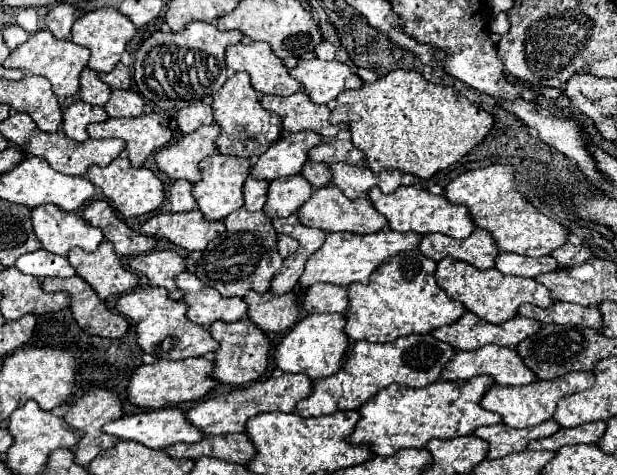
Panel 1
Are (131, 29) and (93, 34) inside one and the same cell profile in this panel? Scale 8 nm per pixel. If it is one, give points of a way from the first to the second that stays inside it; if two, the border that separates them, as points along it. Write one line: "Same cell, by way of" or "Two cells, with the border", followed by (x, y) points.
Same cell, by way of (112, 33)

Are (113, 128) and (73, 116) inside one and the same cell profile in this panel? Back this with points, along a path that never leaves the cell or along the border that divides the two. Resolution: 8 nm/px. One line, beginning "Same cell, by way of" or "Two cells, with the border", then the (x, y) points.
Two cells, with the border (89, 138), (87, 126), (90, 126), (94, 123), (106, 122), (107, 120), (109, 120), (110, 117)

